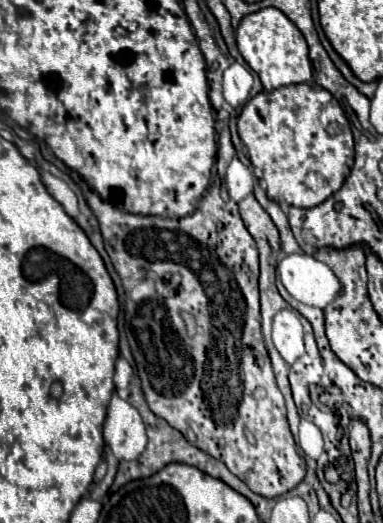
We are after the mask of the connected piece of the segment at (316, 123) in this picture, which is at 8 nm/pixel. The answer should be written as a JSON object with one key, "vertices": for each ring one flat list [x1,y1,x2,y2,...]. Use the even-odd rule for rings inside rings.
{"vertices":[[291,84,251,98,237,120,253,168,261,170,267,196,295,208,315,208,337,192,353,168,353,136,339,102,323,88]]}

